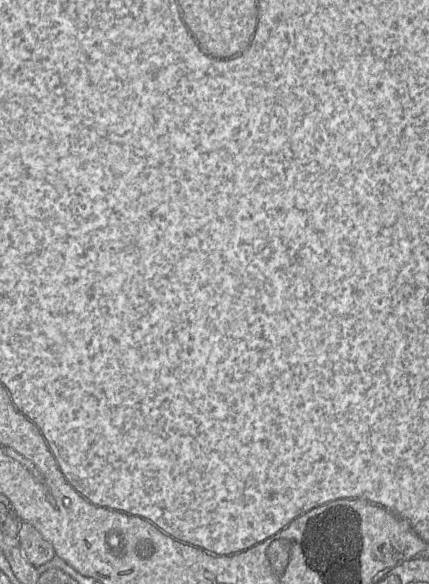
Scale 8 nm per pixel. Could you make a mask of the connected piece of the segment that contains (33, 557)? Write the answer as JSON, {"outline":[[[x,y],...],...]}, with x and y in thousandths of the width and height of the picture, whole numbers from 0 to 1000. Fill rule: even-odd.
{"outline":[[[47,896],[42,925],[54,950],[82,971],[114,962],[131,950],[119,930],[68,896]]]}

